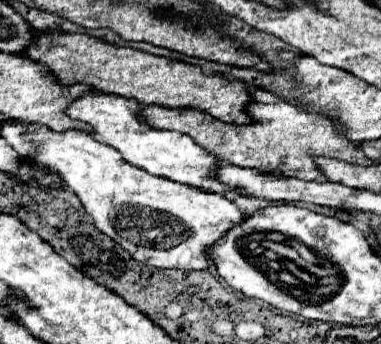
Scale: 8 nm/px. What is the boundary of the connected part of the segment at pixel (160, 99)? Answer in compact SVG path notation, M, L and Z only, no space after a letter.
M71 33L37 35L27 53L33 61L41 61L51 67L51 73L63 85L85 83L95 87L95 91L137 99L143 107L153 103L163 107L195 107L225 123L251 123L247 105L253 101L253 93L245 87L243 81L229 81L221 75L207 75L199 67L183 61L155 57L131 47L115 47L89 35Z

